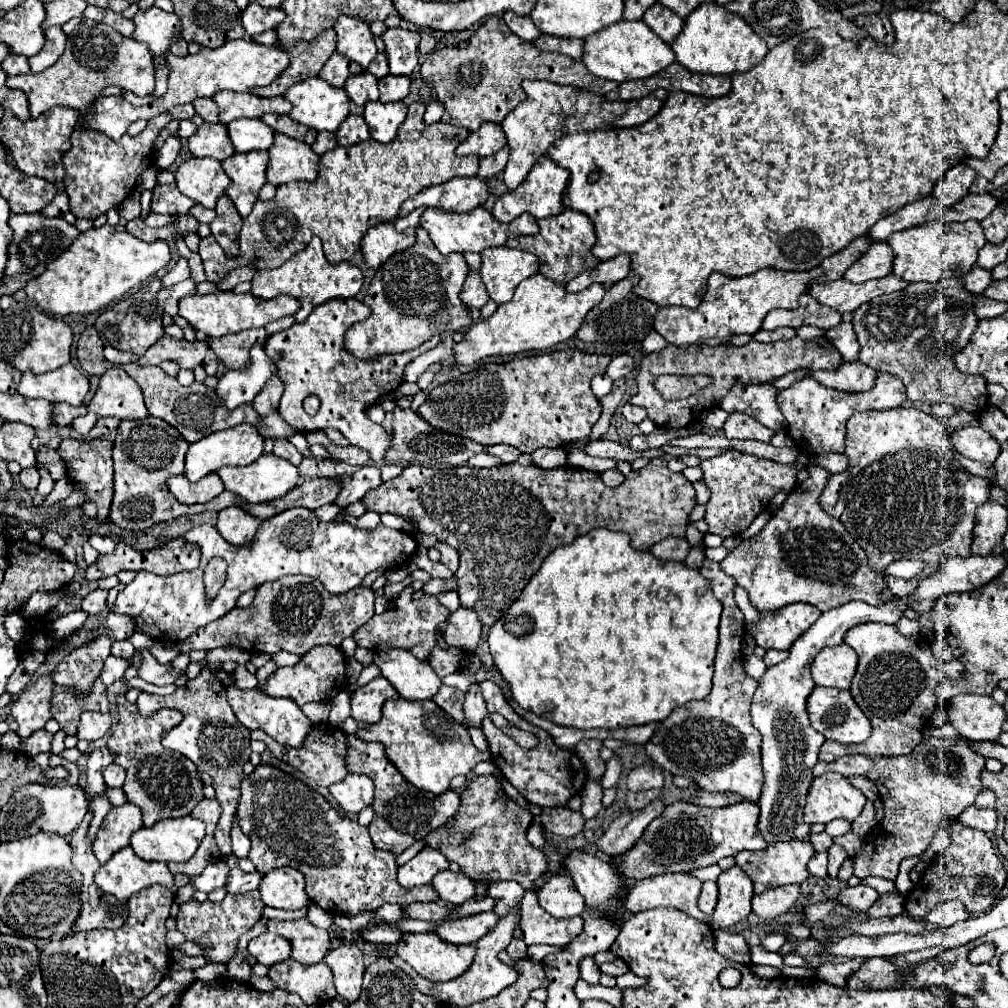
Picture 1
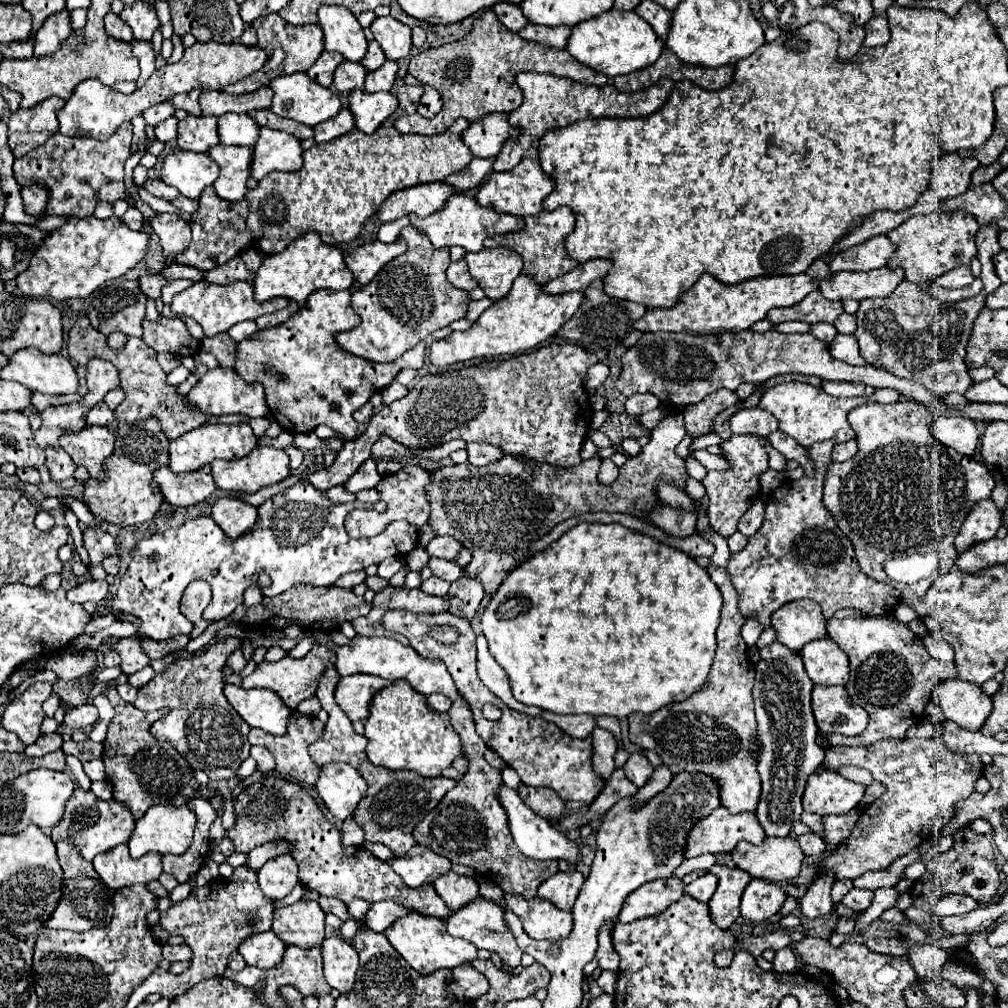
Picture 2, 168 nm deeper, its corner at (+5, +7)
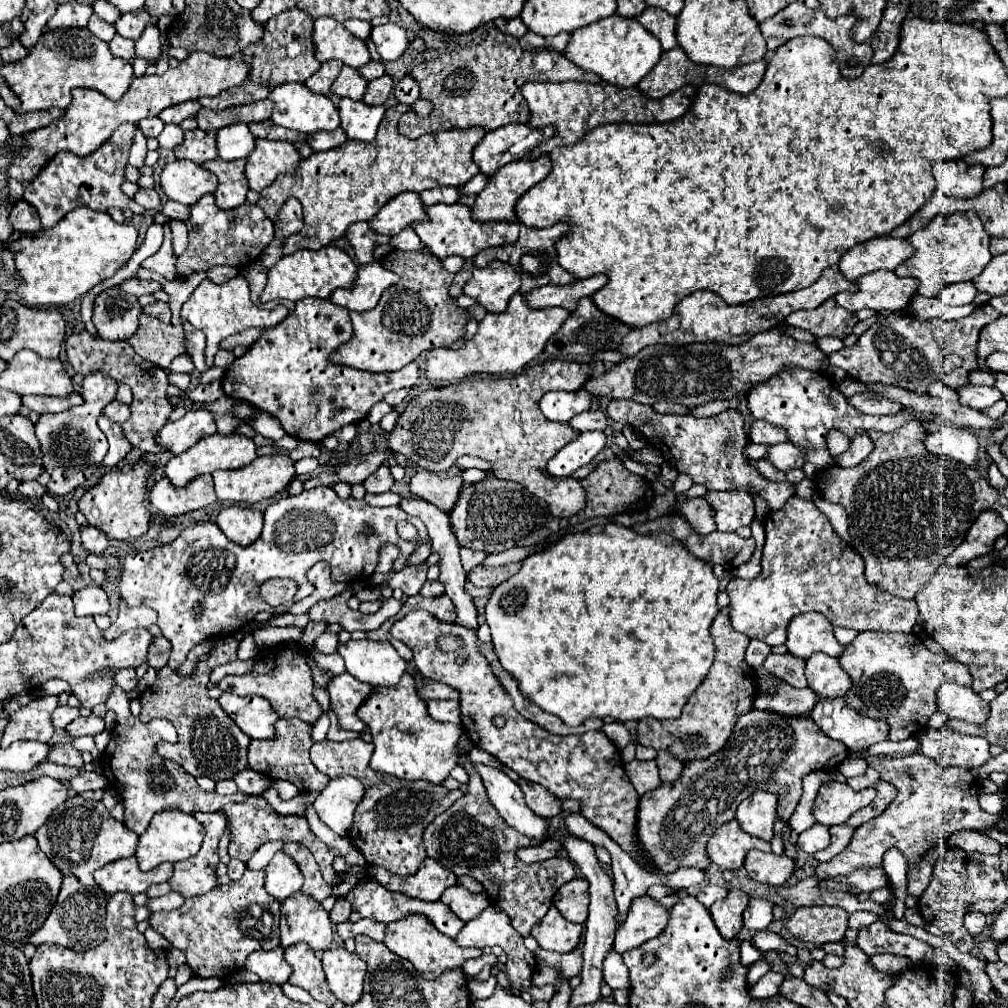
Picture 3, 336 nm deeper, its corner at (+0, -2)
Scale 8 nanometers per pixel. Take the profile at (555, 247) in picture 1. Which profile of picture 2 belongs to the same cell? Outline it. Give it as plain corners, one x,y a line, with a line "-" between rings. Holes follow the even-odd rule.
558,207
556,211
542,211
536,217
526,217
526,227
522,231
516,233
504,233
504,235
494,235
488,237
488,241
484,241
486,247
510,247
516,249
516,253
522,255
524,259
524,269
522,273
526,273
528,277
532,277
534,281
538,281
540,285
576,269
578,261
572,259
566,251
566,237
574,231
576,225
576,217
572,213
572,209
568,207

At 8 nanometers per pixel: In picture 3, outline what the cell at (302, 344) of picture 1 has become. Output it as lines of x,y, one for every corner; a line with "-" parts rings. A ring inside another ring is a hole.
305,298
301,302
295,302
295,310
289,312
289,316
279,322
273,328
265,328
261,338
249,346
249,350
241,356
235,358
235,364
231,364
225,370
225,376
221,380
223,392
233,398
247,402
263,412
269,412
271,416
279,418
283,430
297,440
307,440
307,442
321,442
325,436
333,434
335,430
343,428
345,424
355,424
367,418
369,410
373,404
383,400
383,396
391,390
401,390
401,388
411,388
415,386
417,378
421,376
421,370
415,362
409,366
393,372
393,374
365,374
347,366
337,366
329,362
329,354
337,350
347,338
351,336
353,328
349,322
349,312
341,306
335,306
329,300
317,300
317,298

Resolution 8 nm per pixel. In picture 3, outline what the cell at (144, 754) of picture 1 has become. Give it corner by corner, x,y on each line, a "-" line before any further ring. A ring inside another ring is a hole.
115,686
113,694
107,702
109,710
117,714
115,728
111,732
111,742
103,750
99,764
109,784
119,792
121,802
125,806
125,826
133,830
135,834
143,834
153,818
153,814
163,810
181,810
185,814
195,812
217,812
229,802
243,802
247,794
237,792
235,796
221,796
217,792
205,792
195,782
191,774
181,770
175,762
169,762
157,754
157,744
165,738
177,738
177,730
169,720
151,720
143,724
139,718
131,716
129,712
129,698
121,690
121,686

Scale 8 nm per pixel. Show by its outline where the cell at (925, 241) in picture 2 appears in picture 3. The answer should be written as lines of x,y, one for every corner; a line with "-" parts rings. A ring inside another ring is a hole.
973,210
955,212
949,216
939,214
929,226
917,230
917,234
909,236
909,244
915,248
915,254
895,268
897,276
913,276
919,284
921,296
937,296
939,290
947,284
973,280
987,262
993,258
989,252
989,234
985,232
981,220

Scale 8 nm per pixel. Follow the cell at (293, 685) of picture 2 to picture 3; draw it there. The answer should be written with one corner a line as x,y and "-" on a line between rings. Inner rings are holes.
281,644
277,652
255,662
253,670
243,676
227,676
217,682
217,688
237,696
263,696
279,718
299,718
307,724
315,724
321,716
321,706
313,698
313,672
307,664
307,656
295,652
289,644

